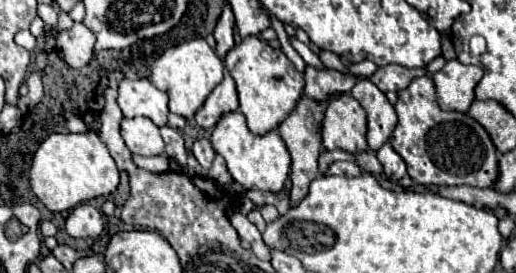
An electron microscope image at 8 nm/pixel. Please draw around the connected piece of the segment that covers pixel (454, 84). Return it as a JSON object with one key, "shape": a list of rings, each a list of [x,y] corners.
{"shape":[[[453,59],[447,61],[441,71],[433,75],[437,89],[437,103],[443,111],[465,113],[475,99],[475,85],[483,77],[483,69],[477,65],[463,65]]]}

